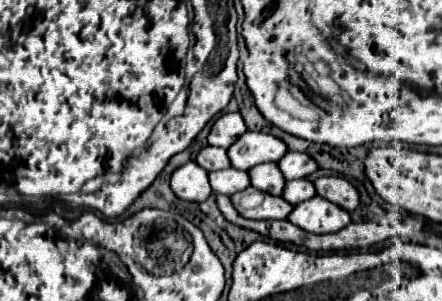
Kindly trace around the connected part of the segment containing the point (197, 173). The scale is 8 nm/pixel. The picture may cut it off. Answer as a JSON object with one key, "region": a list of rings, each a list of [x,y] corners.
{"region":[[[189,161],[171,173],[171,189],[183,201],[203,201],[211,195],[211,185],[207,183],[207,171],[197,163]]]}

